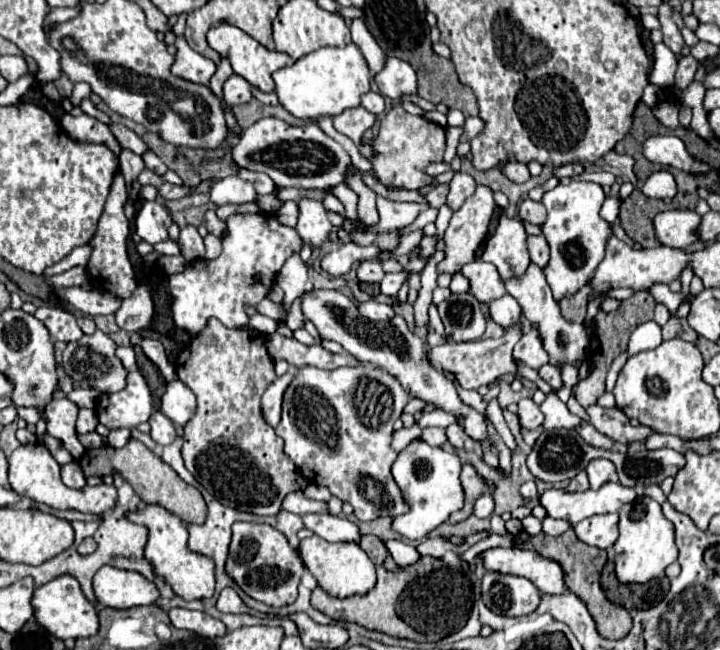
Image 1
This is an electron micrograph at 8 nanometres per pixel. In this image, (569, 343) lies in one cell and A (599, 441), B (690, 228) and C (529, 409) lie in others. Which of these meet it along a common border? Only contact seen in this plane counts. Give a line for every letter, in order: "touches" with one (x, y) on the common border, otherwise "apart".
A: apart
B: apart
C: apart

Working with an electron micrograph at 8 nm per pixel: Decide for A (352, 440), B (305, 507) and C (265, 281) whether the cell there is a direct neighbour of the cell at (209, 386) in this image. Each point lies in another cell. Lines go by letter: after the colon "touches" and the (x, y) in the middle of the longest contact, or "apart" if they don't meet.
A: touches (288, 457)
B: touches (288, 493)
C: touches (221, 324)

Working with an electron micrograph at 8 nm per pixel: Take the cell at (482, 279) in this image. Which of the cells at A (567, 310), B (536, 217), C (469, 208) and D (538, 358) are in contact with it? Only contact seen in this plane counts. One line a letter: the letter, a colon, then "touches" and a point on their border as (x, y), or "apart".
A: apart
B: apart
C: touches (466, 263)
D: apart

